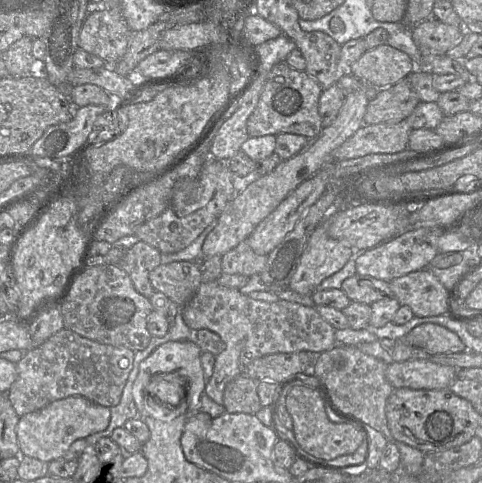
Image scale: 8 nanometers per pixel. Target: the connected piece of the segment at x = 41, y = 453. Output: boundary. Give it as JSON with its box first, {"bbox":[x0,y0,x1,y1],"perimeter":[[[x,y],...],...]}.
{"bbox":[16,395,110,463],"perimeter":[[[80,395],[53,401],[19,418],[16,434],[20,453],[46,463],[62,458],[74,441],[105,430],[110,418],[109,407],[96,404]]]}

